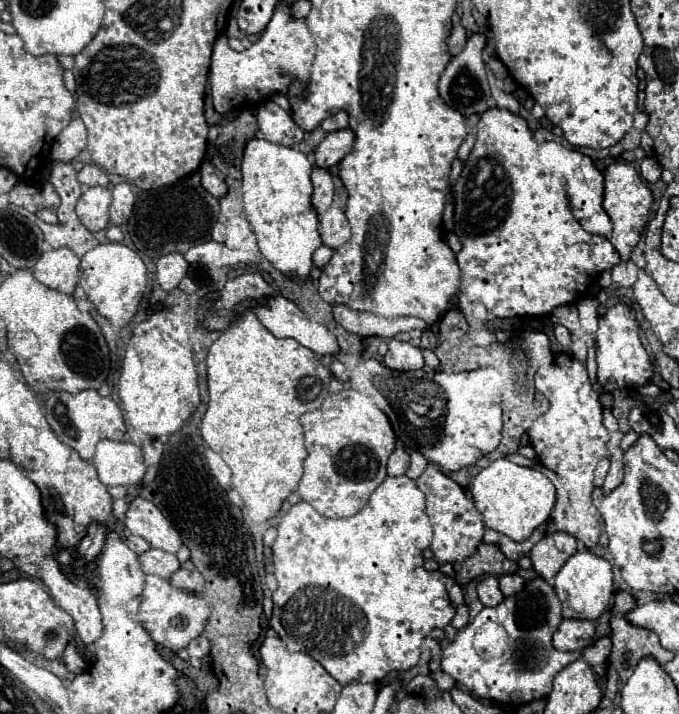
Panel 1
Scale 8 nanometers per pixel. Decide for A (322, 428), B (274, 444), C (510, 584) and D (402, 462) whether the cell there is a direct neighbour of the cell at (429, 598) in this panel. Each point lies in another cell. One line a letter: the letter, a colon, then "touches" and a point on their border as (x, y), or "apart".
A: touches (338, 517)
B: touches (286, 498)
C: apart
D: touches (396, 475)

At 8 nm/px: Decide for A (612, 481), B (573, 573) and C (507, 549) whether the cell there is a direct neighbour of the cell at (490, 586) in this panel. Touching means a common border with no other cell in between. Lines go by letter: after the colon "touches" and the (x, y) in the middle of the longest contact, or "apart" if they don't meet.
A: apart
B: apart
C: apart

